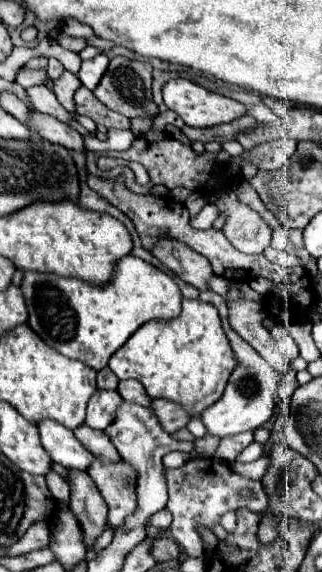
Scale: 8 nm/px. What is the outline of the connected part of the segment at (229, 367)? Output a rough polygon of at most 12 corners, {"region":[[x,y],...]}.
{"region":[[184,298],[108,366],[198,416],[238,358],[218,310]]}

